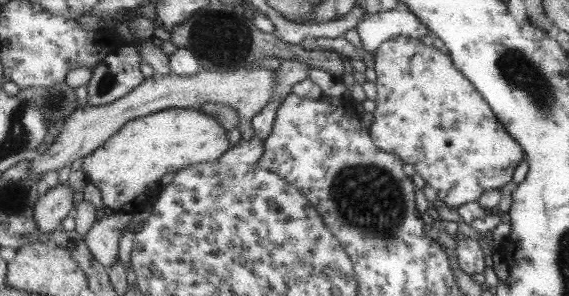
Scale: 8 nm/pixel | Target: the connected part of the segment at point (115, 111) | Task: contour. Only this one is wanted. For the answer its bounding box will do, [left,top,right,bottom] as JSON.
[28,66,274,178]

